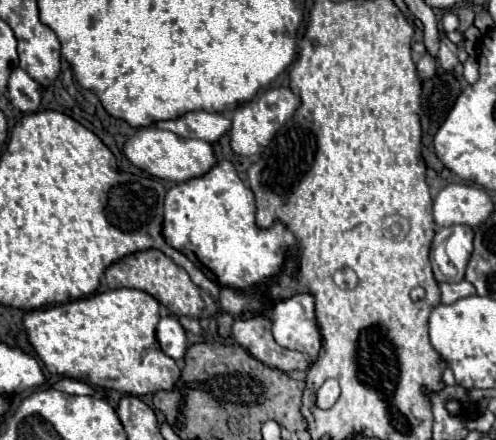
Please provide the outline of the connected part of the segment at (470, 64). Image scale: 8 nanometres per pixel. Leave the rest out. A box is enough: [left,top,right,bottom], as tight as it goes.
[463,57,479,84]

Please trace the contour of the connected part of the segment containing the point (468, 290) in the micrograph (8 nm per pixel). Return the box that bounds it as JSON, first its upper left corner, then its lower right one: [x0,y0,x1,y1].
[440,280,476,304]

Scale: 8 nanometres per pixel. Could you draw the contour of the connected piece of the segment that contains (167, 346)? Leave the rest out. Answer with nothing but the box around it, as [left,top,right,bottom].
[156,316,188,360]

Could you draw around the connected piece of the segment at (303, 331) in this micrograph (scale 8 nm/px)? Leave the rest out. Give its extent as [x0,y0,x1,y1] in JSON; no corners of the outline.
[268,294,322,360]

